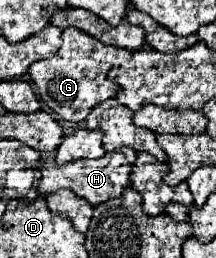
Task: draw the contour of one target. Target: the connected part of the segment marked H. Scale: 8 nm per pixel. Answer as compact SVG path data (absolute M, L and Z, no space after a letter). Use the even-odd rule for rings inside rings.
M125 147L121 151L112 151L106 153L100 159L78 159L78 161L70 161L64 165L50 165L46 167L46 161L40 161L38 169L42 173L40 181L38 181L38 195L46 197L54 191L58 191L60 187L66 187L70 191L74 191L76 195L84 197L86 201L90 201L92 205L100 205L116 195L122 193L124 187L128 187L128 175L132 171L132 167L136 161L137 152L132 148Z

